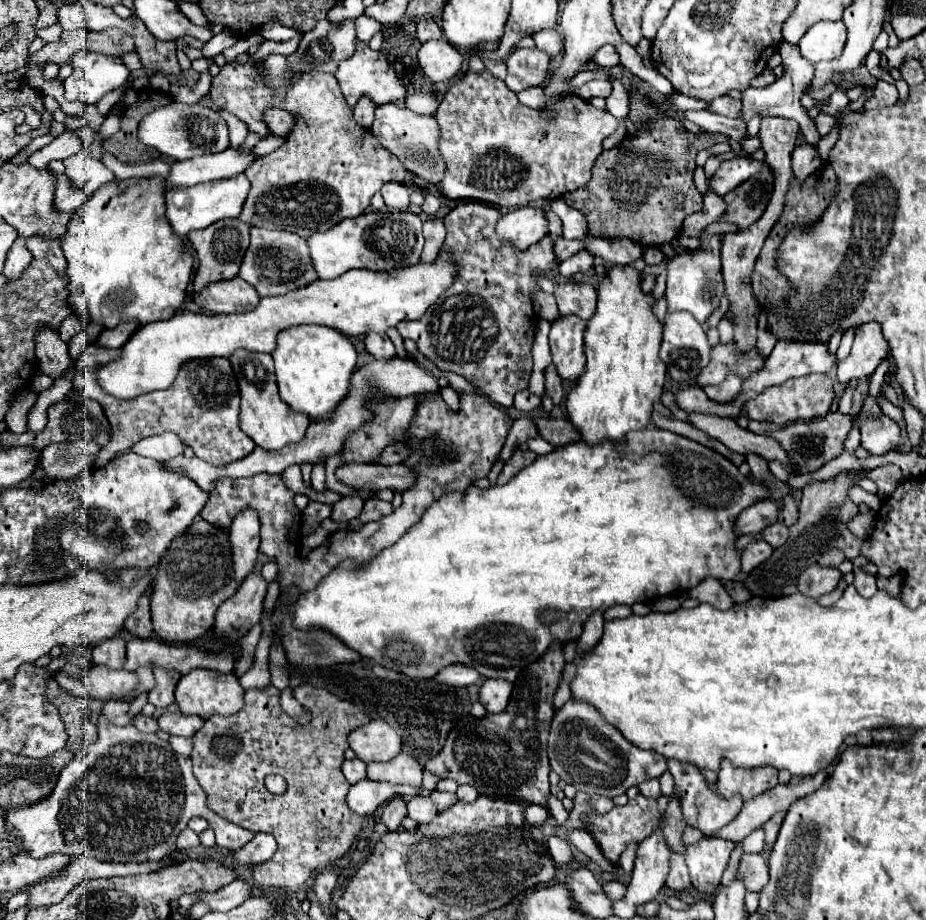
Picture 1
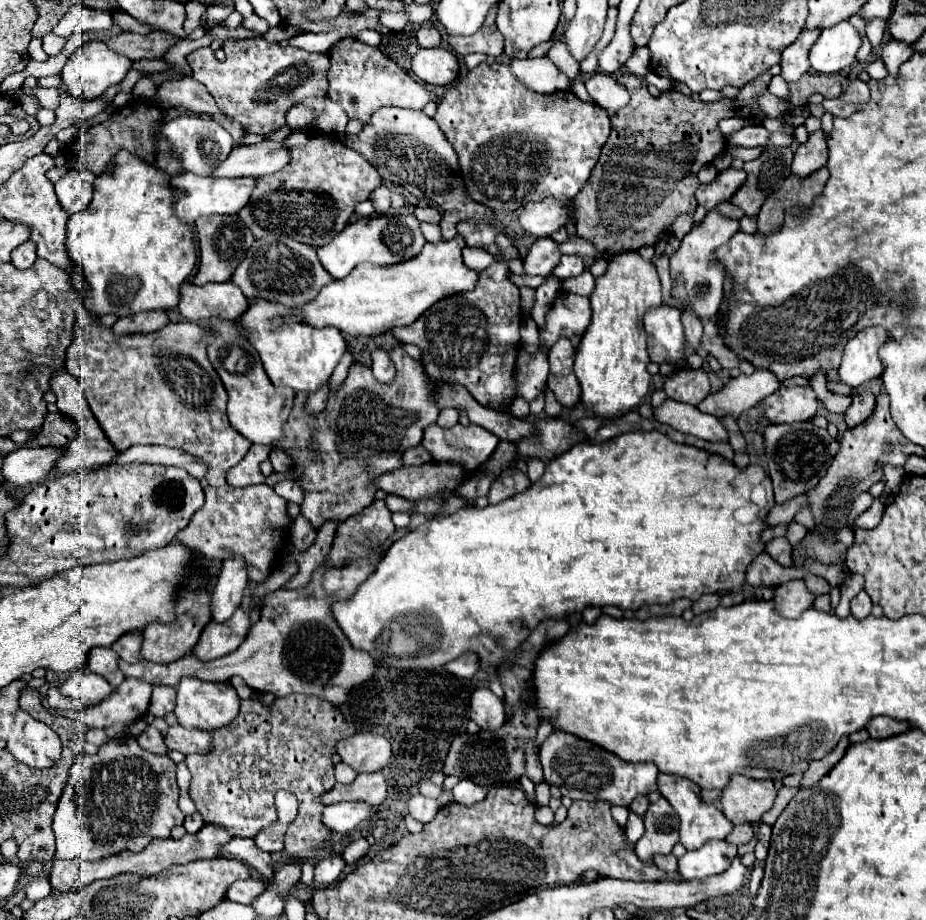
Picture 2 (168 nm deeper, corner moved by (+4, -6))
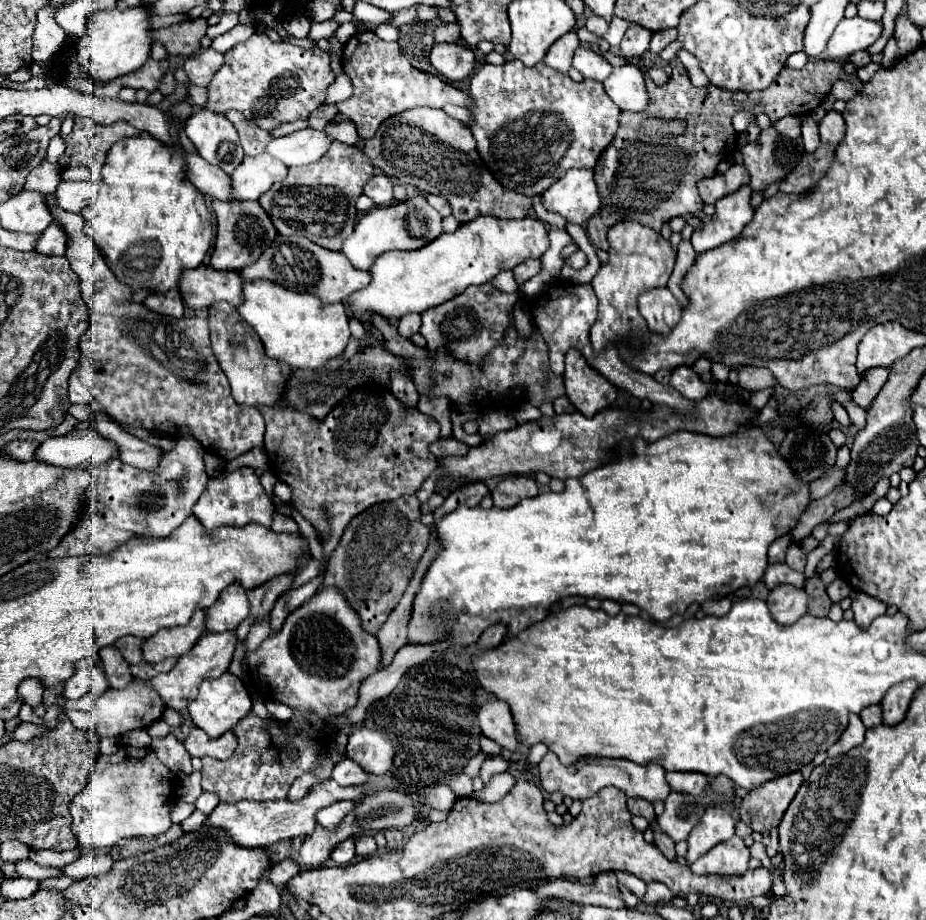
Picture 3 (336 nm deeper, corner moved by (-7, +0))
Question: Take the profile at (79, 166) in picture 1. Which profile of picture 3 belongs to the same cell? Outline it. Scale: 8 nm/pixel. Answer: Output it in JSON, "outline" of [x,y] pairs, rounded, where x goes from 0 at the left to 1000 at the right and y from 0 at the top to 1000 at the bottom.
{"outline":[[[65,198],[60,204],[63,226],[71,230],[86,230],[104,217],[106,202],[97,198]]]}

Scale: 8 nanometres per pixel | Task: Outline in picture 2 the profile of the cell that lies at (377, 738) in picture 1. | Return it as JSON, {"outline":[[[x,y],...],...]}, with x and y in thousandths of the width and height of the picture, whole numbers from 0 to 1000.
{"outline":[[[386,796],[364,809],[364,820],[386,839],[407,839],[420,830],[422,807],[403,796]]]}

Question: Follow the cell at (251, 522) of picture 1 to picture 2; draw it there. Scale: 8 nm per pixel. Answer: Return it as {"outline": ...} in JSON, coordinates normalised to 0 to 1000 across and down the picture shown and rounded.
{"outline":[[[260,604],[241,609],[228,654],[230,674],[241,676],[252,670],[254,661],[260,657],[267,630],[267,611]]]}

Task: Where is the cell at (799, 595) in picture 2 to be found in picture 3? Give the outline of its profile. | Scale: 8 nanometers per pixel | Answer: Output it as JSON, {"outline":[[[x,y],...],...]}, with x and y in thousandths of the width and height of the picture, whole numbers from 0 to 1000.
{"outline":[[[840,637],[829,646],[827,657],[829,657],[834,672],[840,678],[849,680],[849,678],[857,678],[862,672],[866,672],[870,667],[873,646],[866,639]]]}

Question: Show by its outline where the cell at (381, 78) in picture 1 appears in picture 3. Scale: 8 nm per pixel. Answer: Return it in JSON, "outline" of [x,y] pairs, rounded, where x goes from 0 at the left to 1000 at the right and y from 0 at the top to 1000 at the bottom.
{"outline":[[[387,35],[382,37],[371,54],[371,78],[378,83],[382,93],[382,104],[378,104],[371,111],[365,111],[367,124],[371,124],[376,130],[384,135],[389,150],[402,150],[408,137],[436,120],[445,117],[479,117],[482,113],[492,115],[508,115],[508,102],[499,100],[484,89],[479,89],[475,83],[469,83],[464,78],[449,76],[441,63],[432,57],[432,50],[428,46],[415,46],[404,35]]]}

